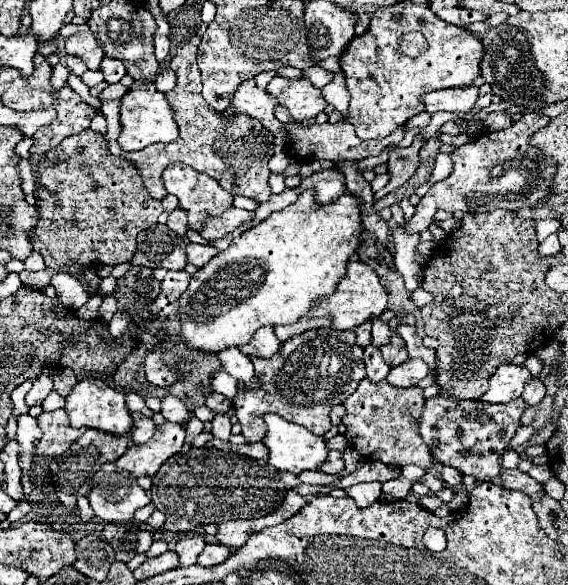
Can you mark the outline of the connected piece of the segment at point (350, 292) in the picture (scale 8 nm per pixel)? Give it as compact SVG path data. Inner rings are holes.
M350 261L348 263L348 273L338 281L338 287L332 295L318 299L312 307L310 313L300 317L294 325L284 325L284 327L274 327L274 335L284 343L308 329L320 329L320 327L330 327L330 329L354 329L362 325L364 321L378 317L388 305L388 297L384 287L378 281L378 275L374 269L370 269L362 261Z

